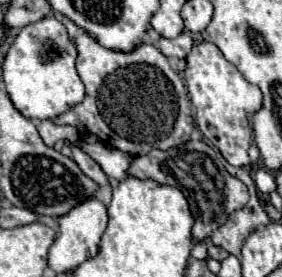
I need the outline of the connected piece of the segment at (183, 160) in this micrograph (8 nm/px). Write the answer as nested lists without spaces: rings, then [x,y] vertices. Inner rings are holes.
[[[202,140],[198,150],[188,150],[188,146],[190,144],[184,144],[180,148],[170,148],[166,152],[152,150],[146,156],[136,156],[128,168],[128,174],[134,174],[138,178],[152,178],[160,184],[170,184],[180,188],[190,208],[194,210],[194,228],[192,228],[194,240],[208,240],[210,234],[220,224],[224,224],[228,214],[240,210],[248,202],[248,190],[240,180],[236,180],[226,172],[218,154],[212,148],[208,148]],[[190,156],[200,156],[200,158],[190,160]]]

